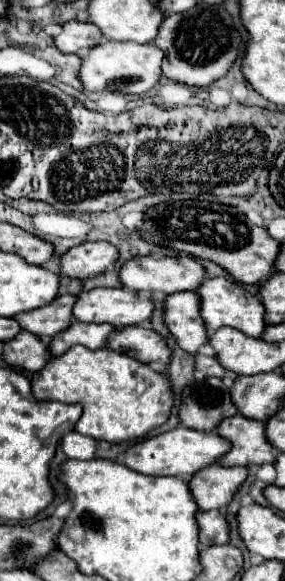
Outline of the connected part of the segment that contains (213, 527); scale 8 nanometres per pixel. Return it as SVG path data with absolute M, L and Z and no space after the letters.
M219 510L209 512L197 512L195 520L199 524L199 542L203 546L213 544L227 544L229 542L229 524L221 516Z

